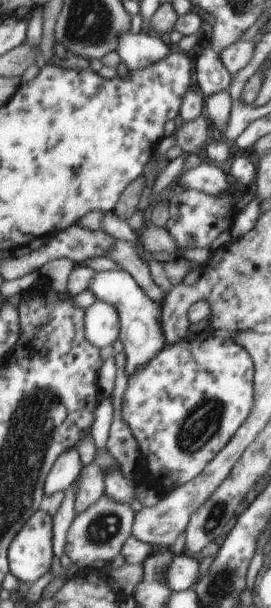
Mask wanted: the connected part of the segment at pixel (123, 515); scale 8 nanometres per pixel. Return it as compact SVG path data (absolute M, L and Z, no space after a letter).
M102 495L94 505L75 515L66 533L64 553L76 564L78 571L92 568L94 561L109 563L122 548L124 541L131 536L131 526L135 513L126 503L116 503Z

